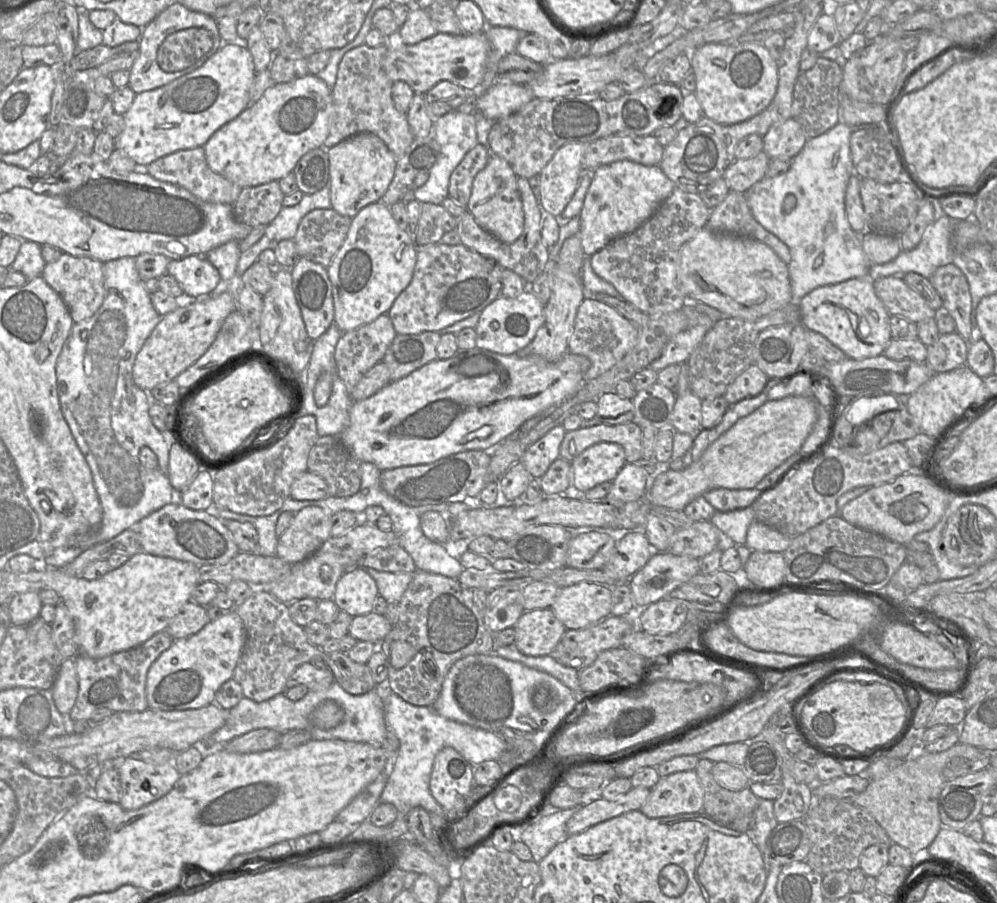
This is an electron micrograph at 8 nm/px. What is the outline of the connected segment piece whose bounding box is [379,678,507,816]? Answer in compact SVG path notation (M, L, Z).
M388 678L386 684L382 686L382 701L386 725L398 737L400 747L391 761L387 782L379 803L393 804L400 816L406 816L415 807L422 807L429 814L446 815L429 788L434 759L441 749L454 748L473 768L486 760L498 762L507 750L507 743L491 731L447 719L432 707L408 703L388 688Z

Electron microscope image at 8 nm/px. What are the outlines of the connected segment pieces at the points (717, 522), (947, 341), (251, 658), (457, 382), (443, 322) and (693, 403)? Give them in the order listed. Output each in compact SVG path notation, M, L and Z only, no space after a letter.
M751 506L730 512L716 510L710 520L714 526L738 544L736 550L739 554L743 570L752 554L752 551L745 544L748 529L755 520L755 512Z
M956 331L941 334L927 347L926 364L933 373L948 372L966 365L969 344Z
M255 588L254 593L248 599L235 605L232 609L241 618L246 634L241 656L233 672L233 679L241 685L244 696L256 702L262 702L277 694L285 693L287 680L298 666L311 662L315 657L323 656L323 651L308 641L304 629L291 619L288 610L289 604L279 601L264 589Z
M474 347L470 350L459 350L451 358L437 358L399 380L391 381L374 395L354 402L349 411L349 425L340 434L339 439L359 462L372 463L380 471L391 470L403 466L429 464L441 458L467 450L492 450L508 435L518 429L525 421L544 412L554 405L561 404L563 401L574 395L582 383L586 383L583 382L583 376L589 367L590 361L586 357L571 354L569 352L567 352L560 360L549 362L534 354L521 358L518 357L516 353L511 355L502 355L478 347Z
M441 242L418 247L413 277L387 312L397 334L440 331L480 313L501 295L502 268L496 261L460 245Z
M691 390L677 394L674 405L671 429L688 435L697 434L702 428L702 400Z

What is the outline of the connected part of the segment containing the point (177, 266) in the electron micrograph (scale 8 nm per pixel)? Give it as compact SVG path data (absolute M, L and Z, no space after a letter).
M198 255L170 260L167 273L178 281L185 294L196 299L209 297L221 283L217 268Z

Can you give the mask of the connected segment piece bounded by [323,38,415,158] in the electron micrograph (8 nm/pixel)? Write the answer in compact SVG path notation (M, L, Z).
M388 38L383 45L369 47L362 44L348 51L340 62L337 80L332 88L332 113L330 115L329 134L323 143L330 149L343 140L361 132L377 135L388 149L400 158L414 142L407 114L399 112L392 99L393 81L383 69L383 60L396 38Z

